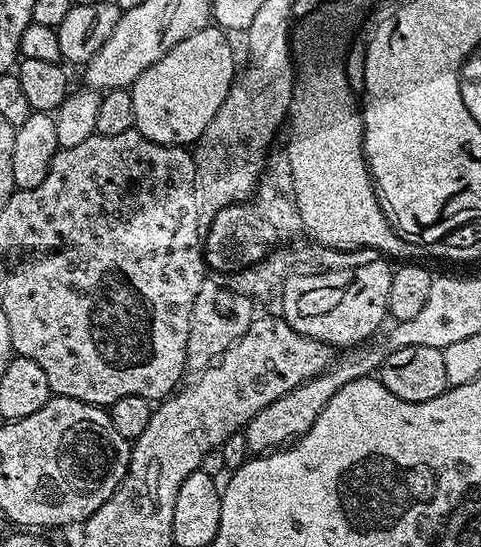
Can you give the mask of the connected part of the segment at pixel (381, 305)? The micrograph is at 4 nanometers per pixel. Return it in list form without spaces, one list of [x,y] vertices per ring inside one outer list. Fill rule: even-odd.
[[[385,257],[367,258],[370,258],[367,262],[358,262],[355,266],[334,266],[331,270],[322,268],[317,272],[291,274],[289,281],[301,286],[302,290],[280,291],[281,317],[296,332],[312,340],[320,340],[331,348],[361,347],[365,343],[362,341],[372,337],[381,328],[382,321],[387,321],[388,292],[392,288],[394,275],[391,263]],[[319,286],[322,290],[318,290]]]

